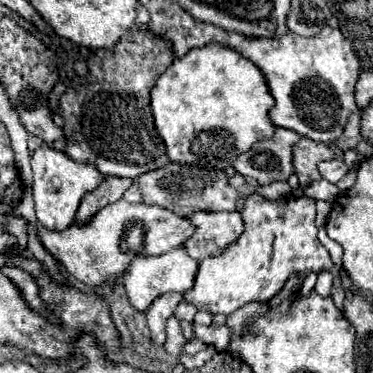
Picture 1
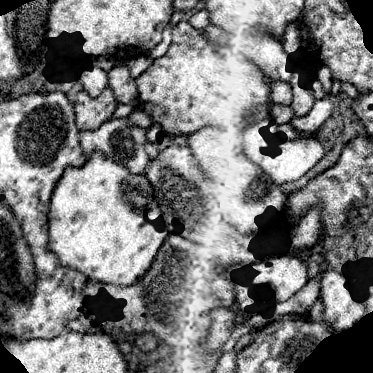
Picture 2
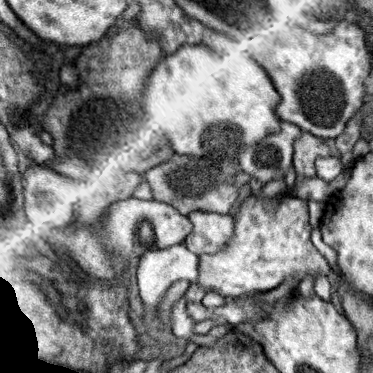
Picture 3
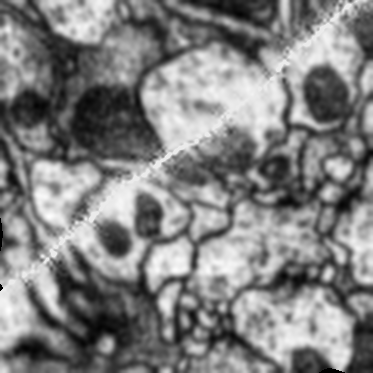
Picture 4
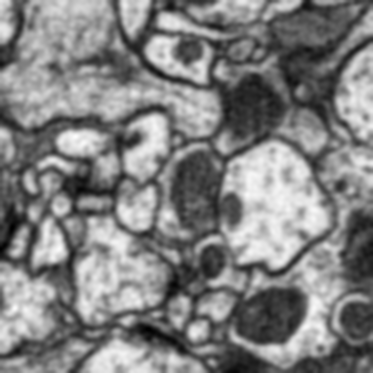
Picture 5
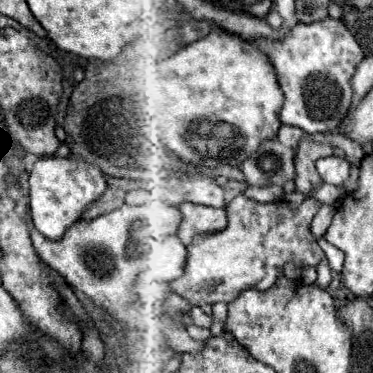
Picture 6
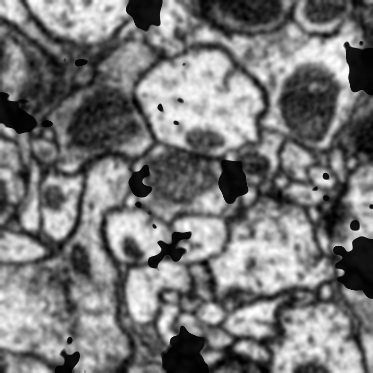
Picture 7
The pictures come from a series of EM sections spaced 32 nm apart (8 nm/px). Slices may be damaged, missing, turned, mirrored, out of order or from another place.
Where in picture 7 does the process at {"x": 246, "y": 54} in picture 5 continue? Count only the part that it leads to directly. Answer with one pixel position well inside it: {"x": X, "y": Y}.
{"x": 41, "y": 148}

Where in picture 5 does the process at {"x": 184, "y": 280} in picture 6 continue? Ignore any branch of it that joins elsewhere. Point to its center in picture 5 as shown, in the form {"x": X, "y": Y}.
{"x": 112, "y": 275}

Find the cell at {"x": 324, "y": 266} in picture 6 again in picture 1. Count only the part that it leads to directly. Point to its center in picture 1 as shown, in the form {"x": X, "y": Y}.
{"x": 325, "y": 281}

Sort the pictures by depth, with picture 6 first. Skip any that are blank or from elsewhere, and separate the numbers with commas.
6, 4, 1, 3, 2, 7, 5

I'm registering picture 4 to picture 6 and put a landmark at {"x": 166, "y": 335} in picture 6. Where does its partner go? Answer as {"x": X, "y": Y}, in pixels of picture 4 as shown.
{"x": 177, "y": 338}

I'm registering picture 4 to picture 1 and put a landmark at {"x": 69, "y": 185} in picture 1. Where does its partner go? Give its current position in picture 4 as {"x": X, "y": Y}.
{"x": 67, "y": 187}

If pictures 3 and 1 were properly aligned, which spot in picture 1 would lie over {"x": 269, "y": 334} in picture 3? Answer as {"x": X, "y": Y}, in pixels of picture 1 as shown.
{"x": 259, "y": 353}

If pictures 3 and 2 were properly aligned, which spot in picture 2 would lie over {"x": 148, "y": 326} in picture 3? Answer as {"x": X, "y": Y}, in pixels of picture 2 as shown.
{"x": 335, "y": 141}

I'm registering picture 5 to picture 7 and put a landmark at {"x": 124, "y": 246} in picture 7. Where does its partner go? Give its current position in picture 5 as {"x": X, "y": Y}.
{"x": 138, "y": 130}

